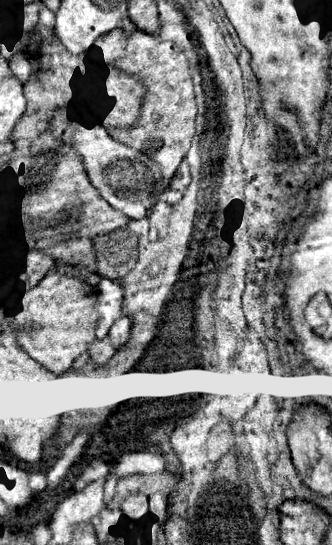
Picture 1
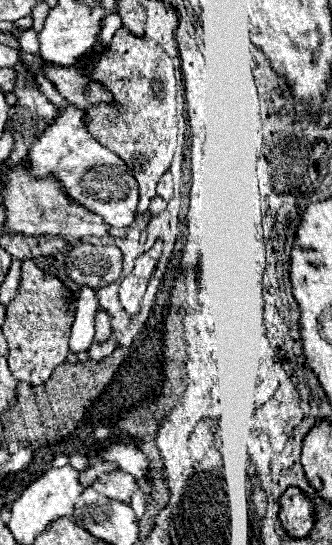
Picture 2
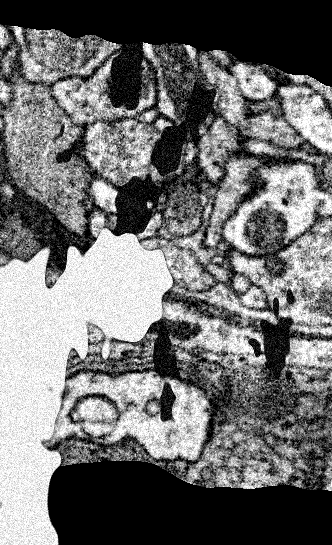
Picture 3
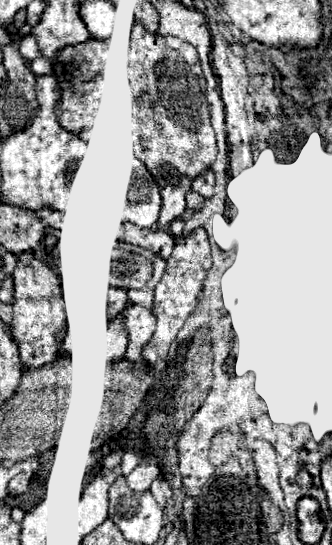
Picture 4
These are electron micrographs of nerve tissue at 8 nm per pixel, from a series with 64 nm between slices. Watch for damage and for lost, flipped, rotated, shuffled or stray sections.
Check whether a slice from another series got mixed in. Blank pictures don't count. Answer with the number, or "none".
none

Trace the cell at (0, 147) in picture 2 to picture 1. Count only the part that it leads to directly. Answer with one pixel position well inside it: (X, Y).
(57, 76)

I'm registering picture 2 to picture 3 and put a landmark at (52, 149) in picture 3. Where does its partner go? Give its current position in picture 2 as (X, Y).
(40, 402)

